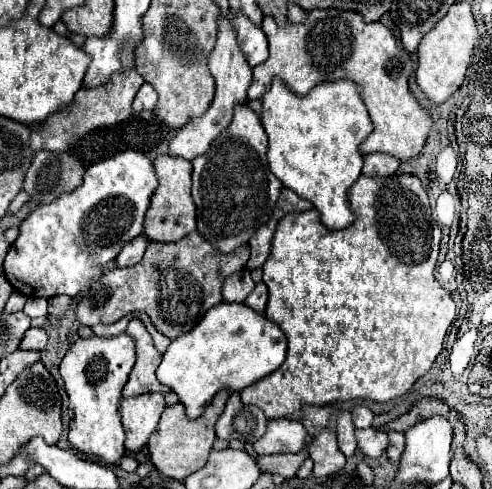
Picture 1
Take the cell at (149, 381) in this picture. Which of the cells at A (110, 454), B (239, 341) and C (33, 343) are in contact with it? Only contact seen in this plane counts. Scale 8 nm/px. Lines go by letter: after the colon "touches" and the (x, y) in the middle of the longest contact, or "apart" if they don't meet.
A: touches (133, 364)
B: touches (159, 379)
C: apart

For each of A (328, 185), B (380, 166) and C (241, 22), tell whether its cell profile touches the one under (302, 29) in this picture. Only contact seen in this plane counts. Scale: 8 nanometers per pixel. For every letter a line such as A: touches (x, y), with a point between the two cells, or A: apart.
A: touches (326, 81)
B: touches (383, 152)
C: touches (267, 45)

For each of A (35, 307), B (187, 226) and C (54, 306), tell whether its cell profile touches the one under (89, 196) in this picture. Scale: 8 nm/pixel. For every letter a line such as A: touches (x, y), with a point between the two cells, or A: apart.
A: touches (38, 296)
B: touches (151, 196)
C: touches (60, 294)

